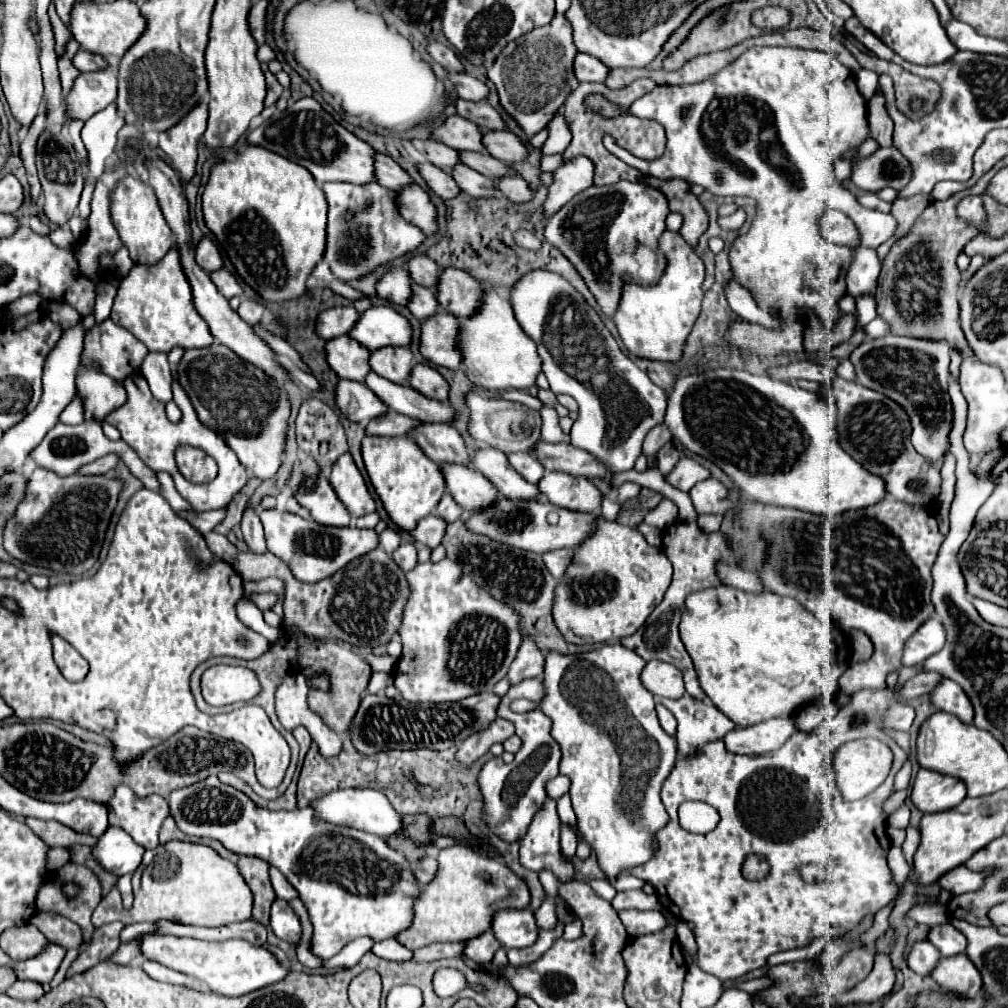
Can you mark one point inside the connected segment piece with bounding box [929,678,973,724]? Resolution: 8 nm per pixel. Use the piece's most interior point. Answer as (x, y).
(947, 696)

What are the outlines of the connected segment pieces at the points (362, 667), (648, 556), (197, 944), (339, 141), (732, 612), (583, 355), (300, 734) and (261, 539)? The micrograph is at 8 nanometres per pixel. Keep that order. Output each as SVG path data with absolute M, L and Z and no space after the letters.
M297 632L297 642L299 642L298 664L305 676L327 676L329 678L329 690L321 688L311 688L309 690L309 708L317 712L331 730L335 732L347 732L349 722L353 720L353 714L357 712L357 706L361 702L361 692L367 688L371 668L369 664L355 652L349 650L349 646L327 640L327 638L311 638L303 632Z
M599 516L595 522L595 532L575 548L573 560L567 566L563 580L555 588L555 598L551 608L553 622L561 632L561 636L565 638L565 642L575 646L627 638L645 624L653 608L663 600L665 590L671 584L671 574L673 574L671 562L665 558L665 552L649 546L639 530L621 526L617 522Z
M153 934L141 938L141 954L147 960L159 962L171 970L195 976L203 982L207 982L213 992L225 994L225 996L243 996L257 988L269 986L277 980L281 980L287 970L279 966L275 956L267 952L265 948L251 946L243 940L227 940L221 944L193 940L193 938L177 938L171 934Z
M301 98L287 106L285 112L273 114L261 126L249 132L247 146L261 146L303 168L307 168L319 184L349 182L365 184L373 180L373 148L359 140L333 120L315 98Z
M723 584L699 590L689 594L685 600L679 634L697 670L701 690L727 718L739 726L787 716L793 710L805 706L805 702L831 694L827 688L831 688L829 684L839 678L833 630L827 630L793 598L777 596L771 592L753 594Z
M533 270L525 274L525 278L517 282L511 294L511 302L517 322L521 322L521 328L537 342L537 352L543 360L543 372L549 380L551 390L555 394L569 394L579 404L579 416L569 434L571 444L587 450L591 456L603 462L611 474L631 470L635 466L635 460L643 454L641 446L647 432L653 426L663 424L667 410L667 392L657 384L653 384L649 376L643 370L639 370L629 356L625 356L619 350L617 342L613 340L611 332L603 326L595 310L559 274L545 270Z
M305 726L303 728L295 728L293 730L293 736L295 736L295 740L301 744L301 758L305 756L305 752L309 750L309 746L311 746L311 736L307 734L307 730L305 730Z
M245 510L243 520L241 520L241 530L243 530L243 540L253 554L263 554L267 552L265 548L265 536L263 536L263 526L259 522L257 512Z

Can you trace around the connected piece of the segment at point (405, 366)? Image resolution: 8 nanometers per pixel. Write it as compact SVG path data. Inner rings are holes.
M385 346L379 350L373 350L369 356L369 366L375 374L381 378L387 378L391 382L407 382L407 376L411 372L411 360L413 354L405 346Z

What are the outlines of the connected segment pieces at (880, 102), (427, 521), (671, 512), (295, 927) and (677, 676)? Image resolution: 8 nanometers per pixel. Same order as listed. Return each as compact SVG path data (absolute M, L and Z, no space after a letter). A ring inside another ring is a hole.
M875 96L869 102L869 132L873 138L877 138L879 146L891 146L893 144L893 120L889 118L885 110L885 98Z
M429 514L427 518L419 520L415 530L411 530L411 538L427 548L435 548L441 544L441 538L445 534L445 526L447 526L445 520Z
M667 498L645 516L645 524L655 528L669 528L675 522L677 522L677 506L673 506L673 502L669 502Z
M275 900L271 906L271 922L269 922L273 934L285 942L297 942L301 936L301 924L295 912L289 908L285 900Z
M651 660L641 672L643 686L659 698L681 698L685 694L681 672L667 662Z

